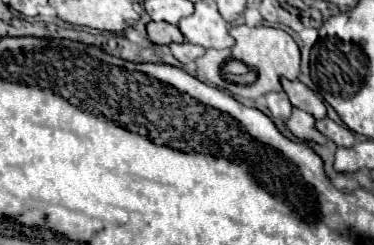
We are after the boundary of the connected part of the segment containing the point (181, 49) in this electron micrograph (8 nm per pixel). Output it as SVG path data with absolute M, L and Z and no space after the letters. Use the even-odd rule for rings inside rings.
M183 42L183 44L171 44L169 48L171 48L173 56L175 56L181 64L189 64L189 62L193 62L195 58L199 58L199 56L205 54L205 48L195 46L195 44L189 44L189 42Z

